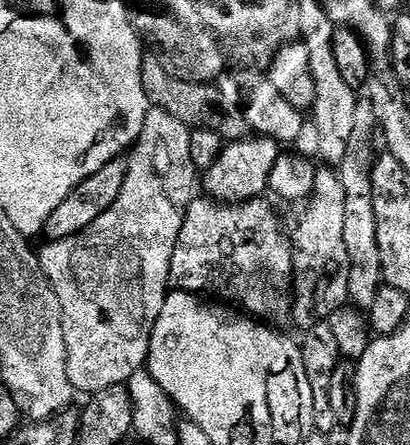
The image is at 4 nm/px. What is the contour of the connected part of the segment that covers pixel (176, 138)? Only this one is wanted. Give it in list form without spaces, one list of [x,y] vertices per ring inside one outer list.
[[[152,107],[142,125],[142,133],[136,138],[136,142],[127,156],[126,185],[122,185],[122,193],[118,193],[118,201],[114,201],[114,205],[110,205],[110,209],[106,209],[106,213],[102,213],[102,217],[95,219],[82,233],[65,239],[53,239],[45,242],[44,248],[39,248],[40,264],[46,277],[52,282],[52,288],[62,309],[66,357],[68,358],[66,373],[72,382],[73,392],[85,391],[85,396],[91,397],[102,389],[110,389],[114,385],[125,385],[128,379],[134,377],[134,373],[141,371],[148,362],[148,346],[152,340],[154,325],[158,321],[158,313],[162,313],[162,305],[170,290],[170,261],[174,257],[174,249],[178,245],[178,233],[182,233],[182,225],[188,219],[190,205],[198,195],[198,172],[190,157],[191,136],[190,128],[182,121],[178,121],[178,117],[170,117],[170,113],[166,113],[161,107]]]

